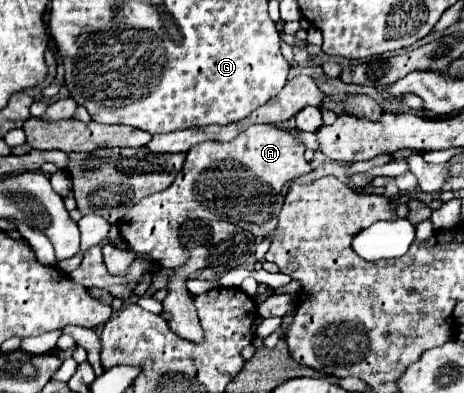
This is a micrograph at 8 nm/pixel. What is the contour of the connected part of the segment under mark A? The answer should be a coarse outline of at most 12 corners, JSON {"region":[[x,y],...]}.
{"region":[[271,124],[199,142],[167,190],[119,222],[139,258],[175,268],[187,218],[253,236],[283,184],[311,172]]}

